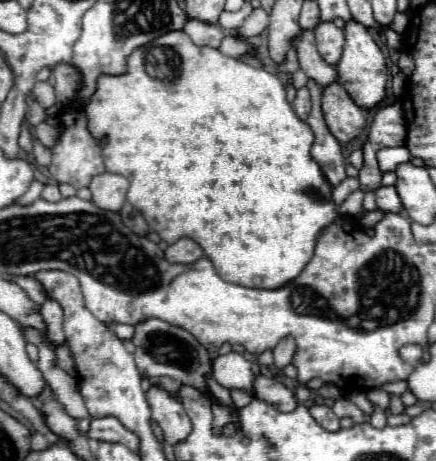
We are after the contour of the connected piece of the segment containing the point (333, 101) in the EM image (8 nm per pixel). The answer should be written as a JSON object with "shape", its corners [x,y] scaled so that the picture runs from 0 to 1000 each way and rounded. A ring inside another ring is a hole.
{"shape":[[[764,176],[755,189],[741,189],[741,249],[755,284],[782,310],[814,302],[837,271],[833,236],[814,228],[791,189],[773,176]]]}

